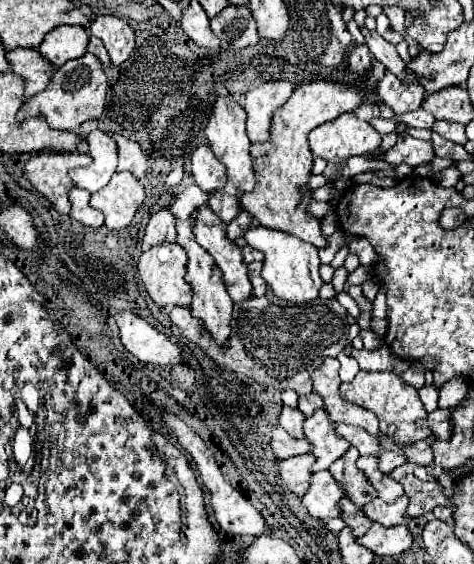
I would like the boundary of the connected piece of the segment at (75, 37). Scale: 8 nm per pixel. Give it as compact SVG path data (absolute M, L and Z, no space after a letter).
M59 26L51 30L39 46L39 52L55 66L63 66L67 60L79 58L87 52L87 28Z

